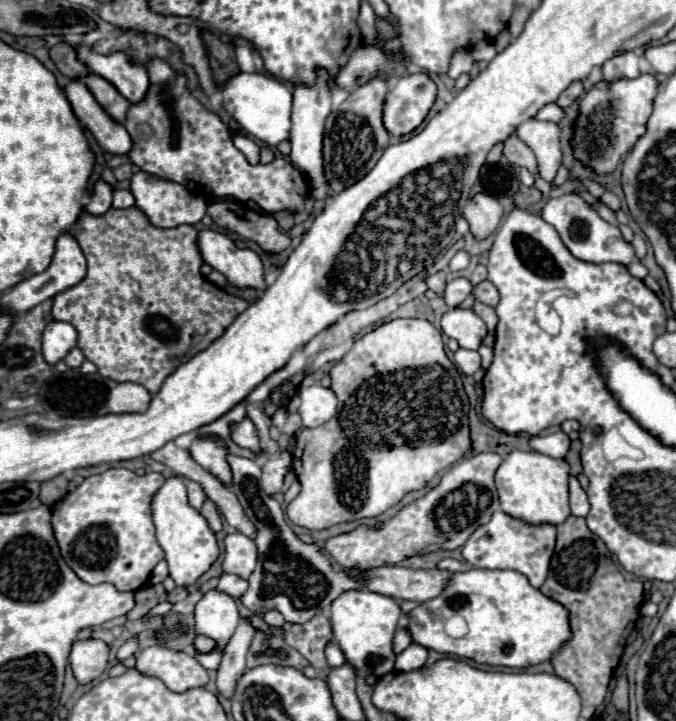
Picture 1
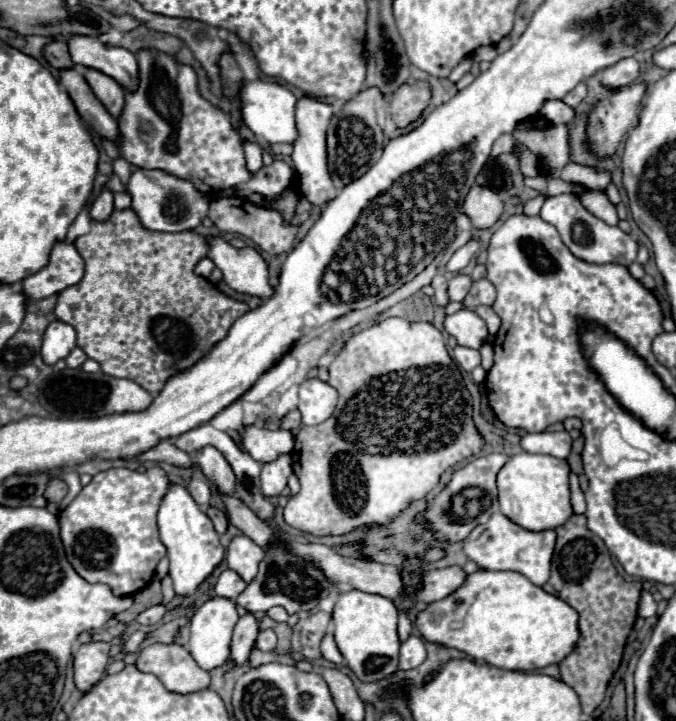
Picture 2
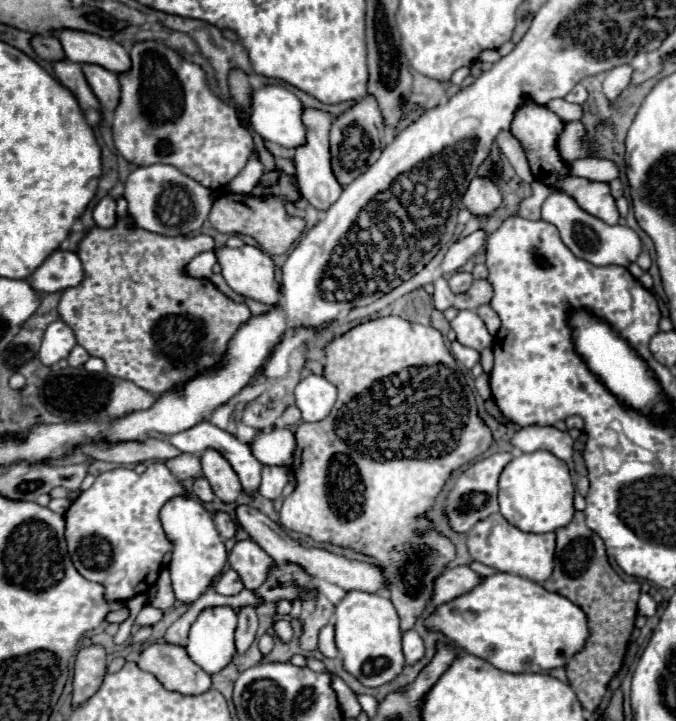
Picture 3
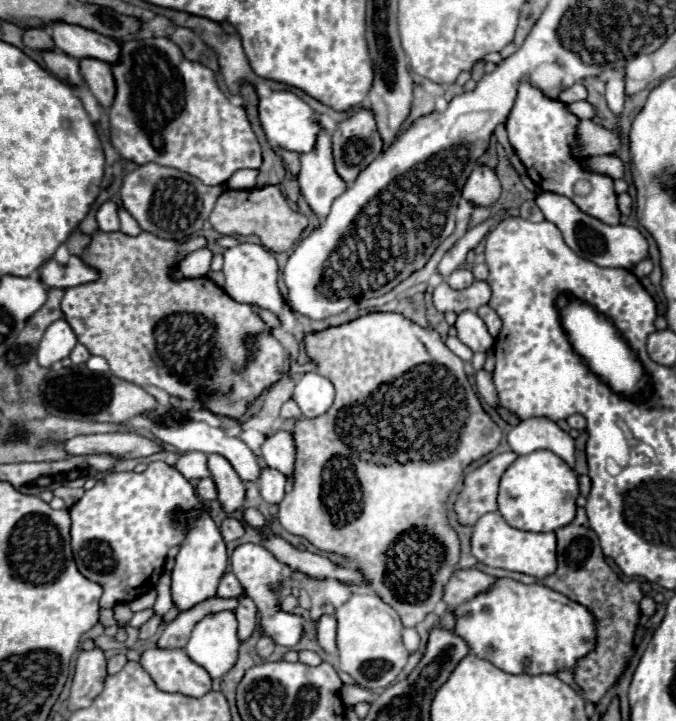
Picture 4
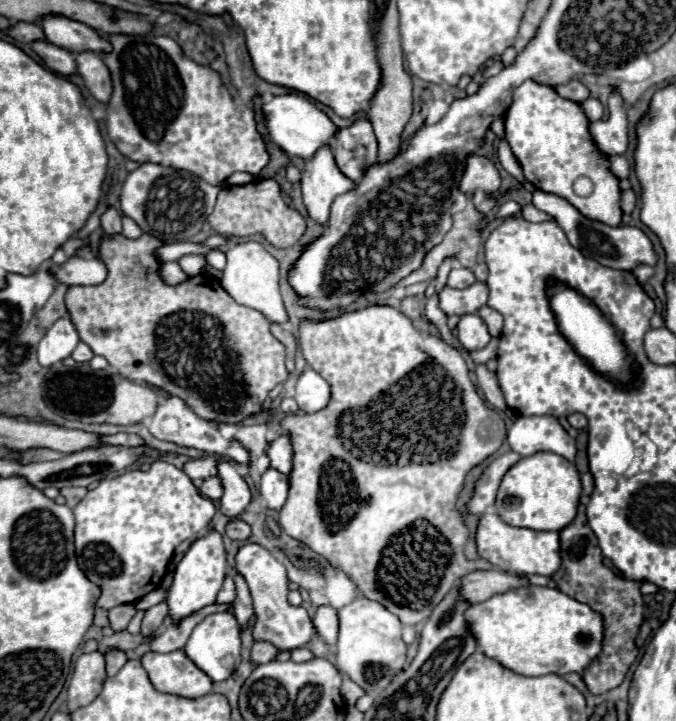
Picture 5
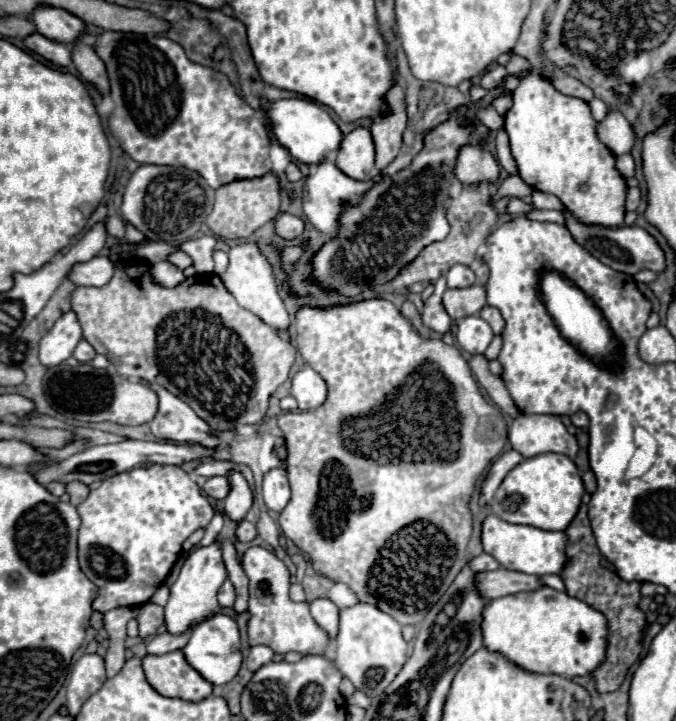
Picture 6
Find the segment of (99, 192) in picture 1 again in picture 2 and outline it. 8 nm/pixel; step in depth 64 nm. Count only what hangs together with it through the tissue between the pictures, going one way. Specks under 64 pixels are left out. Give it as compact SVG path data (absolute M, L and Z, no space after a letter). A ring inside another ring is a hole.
M104 190L92 204L90 208L90 216L92 220L98 220L98 222L104 222L108 220L108 216L114 212L114 198L112 198L112 192L110 190Z

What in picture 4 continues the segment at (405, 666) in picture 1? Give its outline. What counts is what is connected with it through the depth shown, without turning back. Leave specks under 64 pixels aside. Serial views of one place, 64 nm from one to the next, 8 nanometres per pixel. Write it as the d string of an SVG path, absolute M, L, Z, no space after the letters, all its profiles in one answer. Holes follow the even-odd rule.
M404 628L402 638L404 638L404 646L406 646L408 652L414 652L418 648L418 644L420 644L420 636L418 636L418 632L414 628Z

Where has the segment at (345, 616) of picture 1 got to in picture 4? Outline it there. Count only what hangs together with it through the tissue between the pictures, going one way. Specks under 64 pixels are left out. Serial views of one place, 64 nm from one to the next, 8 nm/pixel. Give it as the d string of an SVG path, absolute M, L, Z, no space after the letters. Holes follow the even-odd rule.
M354 594L346 604L334 612L338 620L338 668L348 672L356 684L368 690L386 688L402 672L408 650L402 644L400 616L384 604L376 594Z

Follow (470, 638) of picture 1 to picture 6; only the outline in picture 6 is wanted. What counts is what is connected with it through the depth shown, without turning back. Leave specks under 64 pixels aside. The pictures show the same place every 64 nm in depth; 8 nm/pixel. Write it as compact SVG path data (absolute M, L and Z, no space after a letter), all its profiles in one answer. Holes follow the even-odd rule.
M548 586L534 592L520 592L492 600L484 608L482 630L484 646L488 650L502 652L528 672L560 674L566 678L586 676L606 658L606 616L590 608L586 602Z

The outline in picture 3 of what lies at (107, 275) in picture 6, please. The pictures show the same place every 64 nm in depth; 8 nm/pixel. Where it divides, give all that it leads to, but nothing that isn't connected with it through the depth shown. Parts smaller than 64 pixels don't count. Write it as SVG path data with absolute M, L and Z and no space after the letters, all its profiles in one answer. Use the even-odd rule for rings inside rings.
M56 250L32 274L32 286L38 292L62 292L84 280L84 268L76 252Z

